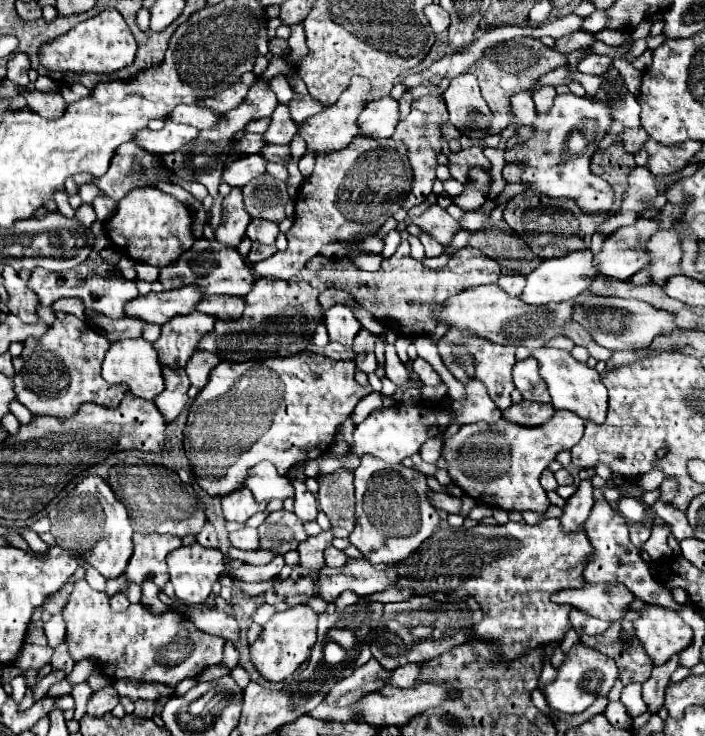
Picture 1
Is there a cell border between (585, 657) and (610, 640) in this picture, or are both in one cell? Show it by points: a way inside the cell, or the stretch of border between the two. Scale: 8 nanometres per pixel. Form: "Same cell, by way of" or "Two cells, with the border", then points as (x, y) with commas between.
Two cells, with the border (580, 643), (609, 656), (612, 660), (616, 661), (618, 668)

